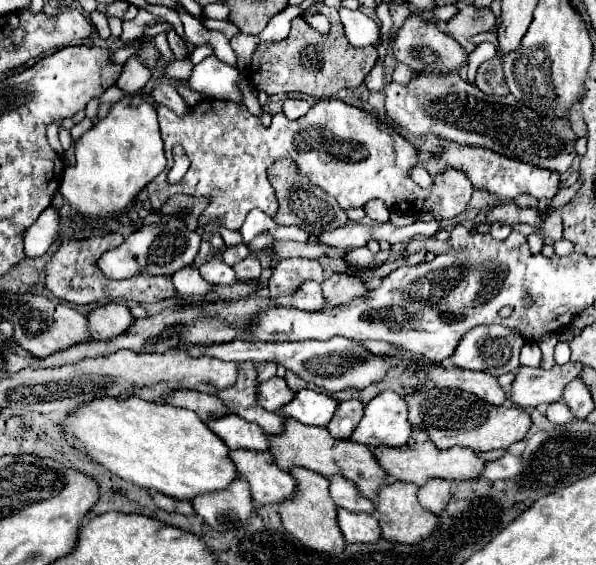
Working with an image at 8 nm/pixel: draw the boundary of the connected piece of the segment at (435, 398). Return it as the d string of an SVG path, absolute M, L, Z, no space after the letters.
M430 388L418 390L406 396L408 404L408 422L412 428L424 430L436 448L452 448L466 446L478 452L492 452L498 448L508 448L514 442L522 440L532 426L526 410L518 406L492 406L478 396L472 396L464 390L448 390L448 388Z

